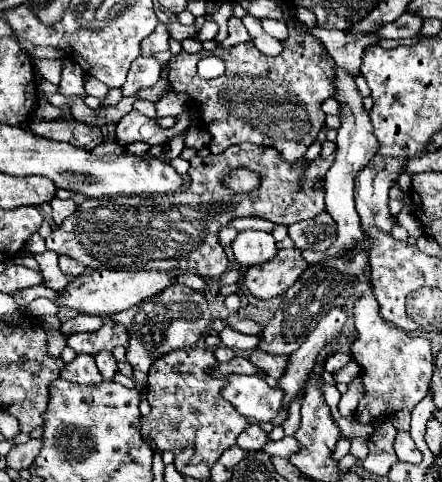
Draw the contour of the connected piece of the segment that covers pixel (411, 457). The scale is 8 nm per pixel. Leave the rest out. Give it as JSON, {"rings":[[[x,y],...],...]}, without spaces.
{"rings":[[[400,430],[400,432],[396,434],[394,450],[396,450],[396,456],[398,456],[400,462],[410,462],[410,464],[420,464],[420,462],[422,462],[422,454],[420,454],[420,450],[416,448],[410,432]]]}

